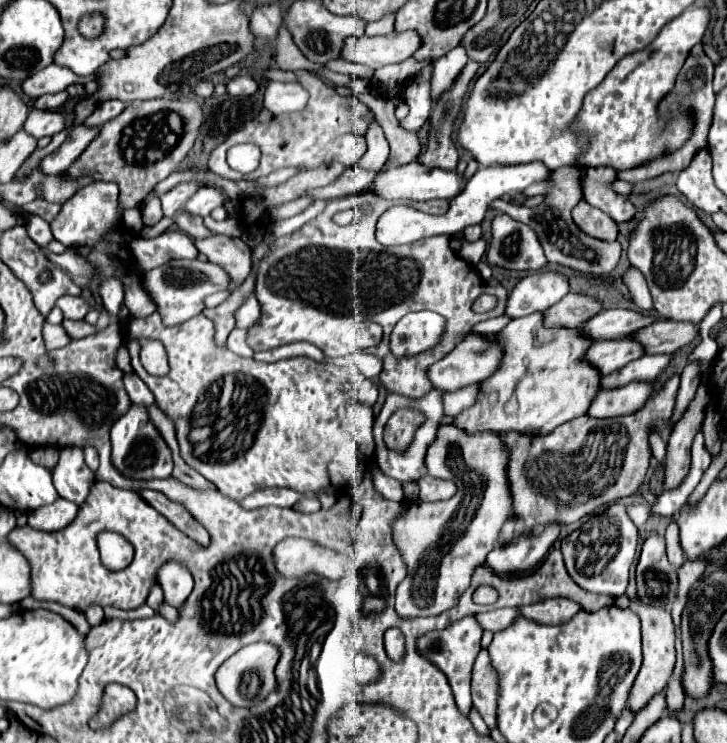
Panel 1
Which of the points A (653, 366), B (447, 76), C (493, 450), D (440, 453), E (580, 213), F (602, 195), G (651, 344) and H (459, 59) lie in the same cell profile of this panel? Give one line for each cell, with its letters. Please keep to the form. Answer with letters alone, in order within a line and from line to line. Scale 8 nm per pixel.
A
B H
C D
E
F
G

